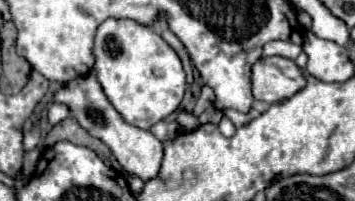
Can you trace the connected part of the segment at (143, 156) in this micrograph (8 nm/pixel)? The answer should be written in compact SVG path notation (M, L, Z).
M93 72L79 76L77 80L71 80L65 86L61 86L61 90L55 94L55 102L67 104L71 108L71 116L91 136L103 140L109 146L109 150L113 152L117 162L123 166L125 176L137 176L143 182L149 182L151 178L155 178L155 174L159 174L159 166L163 160L163 142L157 140L151 132L127 124L121 118L121 114L113 108L113 104L107 100L107 96L103 94L103 88L97 82Z

